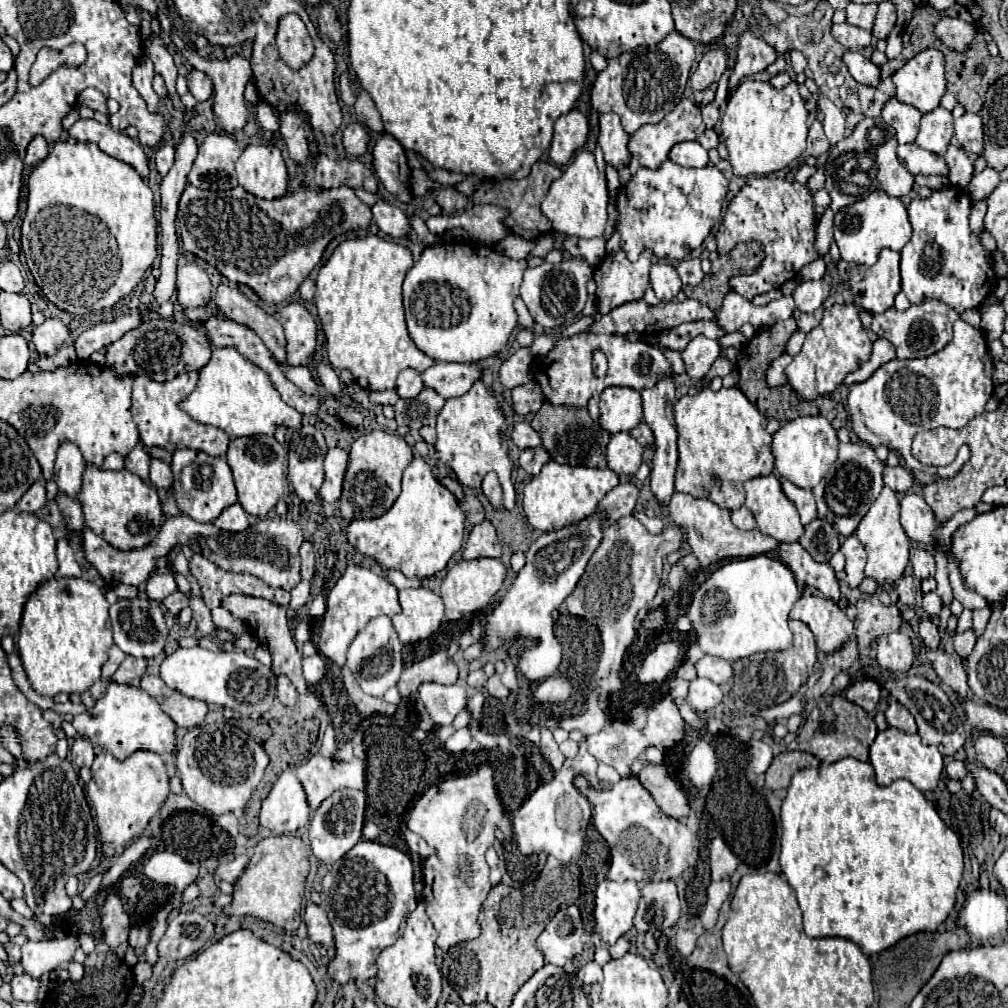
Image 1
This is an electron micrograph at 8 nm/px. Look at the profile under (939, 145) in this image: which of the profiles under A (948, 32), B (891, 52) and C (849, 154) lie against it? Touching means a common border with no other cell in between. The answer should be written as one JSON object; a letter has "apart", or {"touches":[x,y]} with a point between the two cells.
{"A":"apart","B":"apart","C":"apart"}

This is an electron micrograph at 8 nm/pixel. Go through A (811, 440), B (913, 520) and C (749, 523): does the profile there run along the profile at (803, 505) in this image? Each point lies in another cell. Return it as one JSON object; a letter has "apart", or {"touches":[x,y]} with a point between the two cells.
{"A":{"touches":[794,483]},"B":"apart","C":"apart"}

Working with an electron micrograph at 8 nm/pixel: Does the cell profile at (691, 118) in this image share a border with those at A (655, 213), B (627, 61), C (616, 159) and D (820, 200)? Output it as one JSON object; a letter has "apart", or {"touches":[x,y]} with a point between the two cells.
{"A":{"touches":[656,167]},"B":{"touches":[659,120]},"C":{"touches":[627,146]},"D":"apart"}

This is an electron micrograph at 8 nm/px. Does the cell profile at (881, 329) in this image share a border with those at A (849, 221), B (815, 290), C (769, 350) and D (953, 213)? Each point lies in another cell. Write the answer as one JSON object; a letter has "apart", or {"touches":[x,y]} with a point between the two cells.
{"A":"apart","B":"apart","C":"apart","D":{"touches":[940,300]}}

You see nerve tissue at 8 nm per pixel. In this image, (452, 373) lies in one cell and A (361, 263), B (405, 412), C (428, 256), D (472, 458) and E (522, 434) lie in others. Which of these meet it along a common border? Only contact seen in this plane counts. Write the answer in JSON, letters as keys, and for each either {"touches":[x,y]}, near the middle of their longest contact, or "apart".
{"A":{"touches":[428,367]},"B":{"touches":[435,391]},"C":{"touches":[455,362]},"D":{"touches":[465,392]},"E":"apart"}

